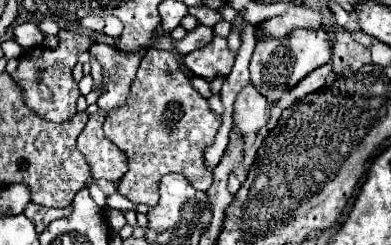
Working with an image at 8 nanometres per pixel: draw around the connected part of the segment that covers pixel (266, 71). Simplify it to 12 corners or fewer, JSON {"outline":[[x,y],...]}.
{"outline":[[255,26],[251,84],[273,102],[331,62],[333,38],[295,30],[263,38]]}

